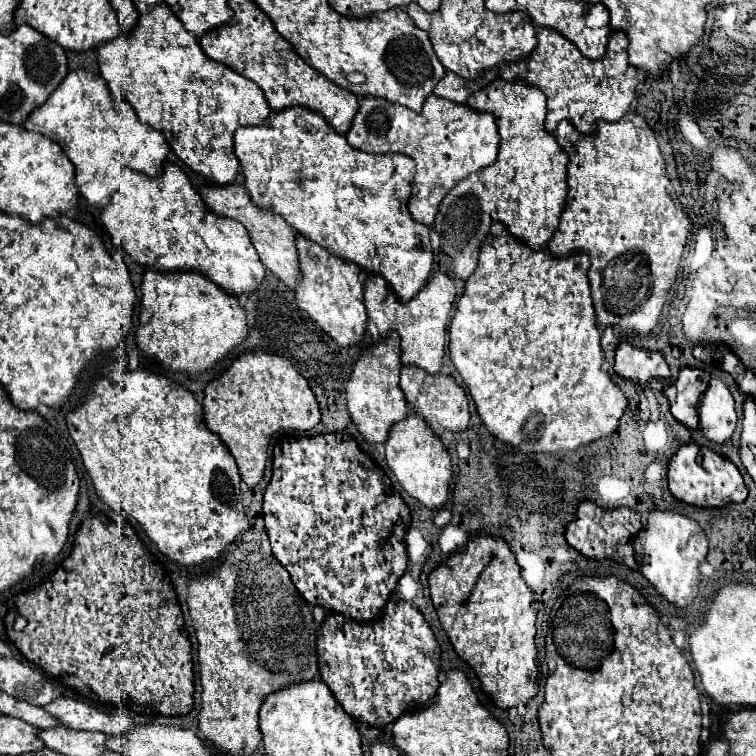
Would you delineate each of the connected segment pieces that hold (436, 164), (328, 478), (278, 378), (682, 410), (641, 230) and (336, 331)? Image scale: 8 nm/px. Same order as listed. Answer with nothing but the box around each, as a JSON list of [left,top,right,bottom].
[[345,97,499,225],[263,433,411,623],[205,351,321,489],[665,369,711,431],[549,113,705,337],[295,235,367,347]]

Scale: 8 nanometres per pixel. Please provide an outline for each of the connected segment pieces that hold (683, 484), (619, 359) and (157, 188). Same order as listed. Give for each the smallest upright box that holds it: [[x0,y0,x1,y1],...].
[[669,443,747,509],[615,343,669,387],[103,163,265,295]]

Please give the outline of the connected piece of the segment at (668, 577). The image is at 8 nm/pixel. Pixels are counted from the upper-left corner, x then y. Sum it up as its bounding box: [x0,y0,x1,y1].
[633,511,709,607]

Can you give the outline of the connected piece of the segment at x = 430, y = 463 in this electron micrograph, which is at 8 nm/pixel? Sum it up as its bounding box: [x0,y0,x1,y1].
[385,413,453,509]

